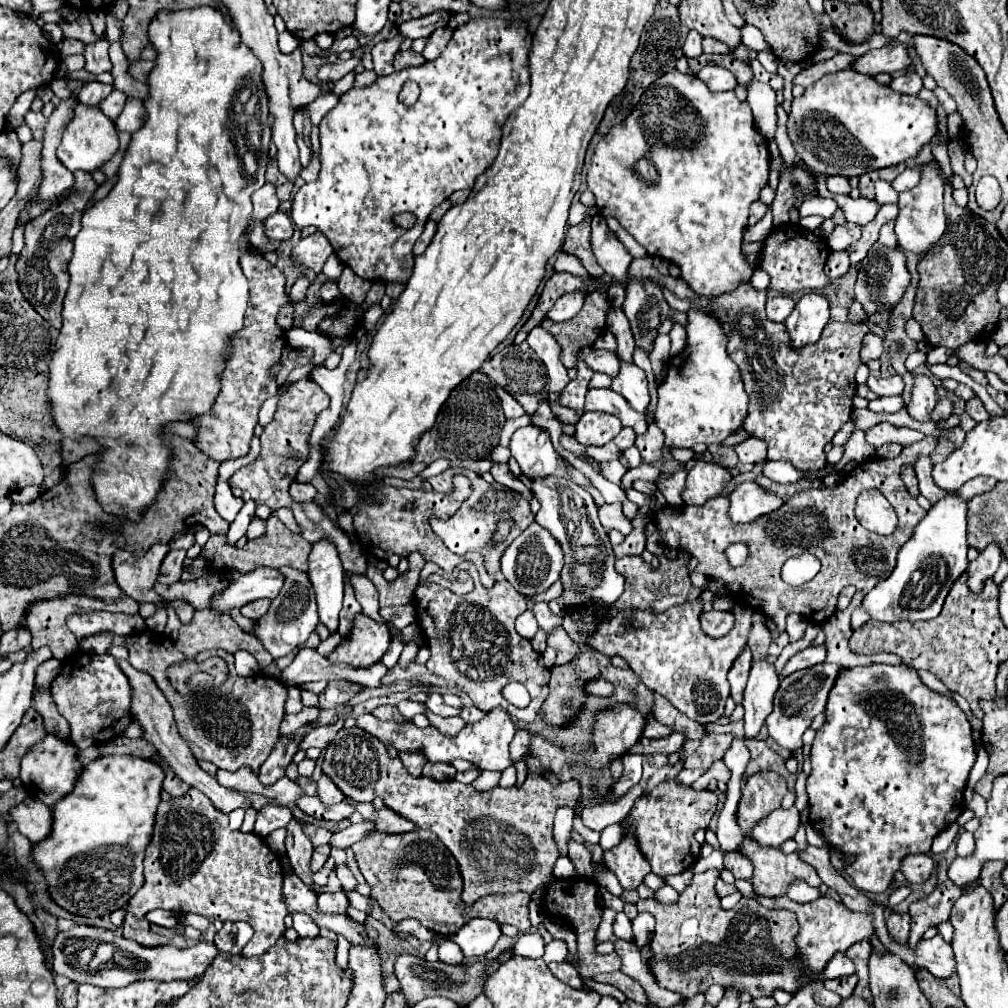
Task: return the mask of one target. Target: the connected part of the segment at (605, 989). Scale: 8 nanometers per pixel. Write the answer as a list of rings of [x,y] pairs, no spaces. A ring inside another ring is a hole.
[[[585,978],[585,986],[589,986],[589,988],[591,988],[591,990],[595,990],[595,992],[599,992],[601,996],[611,994],[611,996],[615,996],[619,1002],[625,1002],[625,996],[623,996],[623,994],[619,994],[619,990],[617,990],[617,988],[613,988],[613,986],[609,986],[609,984],[599,984],[599,982],[595,982],[593,978]]]

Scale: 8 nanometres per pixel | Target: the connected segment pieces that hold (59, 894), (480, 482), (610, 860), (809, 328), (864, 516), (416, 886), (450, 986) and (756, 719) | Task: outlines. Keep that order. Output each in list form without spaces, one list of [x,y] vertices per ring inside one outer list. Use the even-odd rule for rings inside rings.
[[[99,756],[93,762],[89,762],[87,766],[83,766],[83,772],[79,774],[79,778],[75,782],[73,792],[67,794],[61,802],[57,802],[53,806],[53,832],[49,834],[47,840],[43,840],[41,844],[35,844],[35,848],[33,848],[33,858],[41,866],[41,870],[45,872],[49,892],[59,906],[63,906],[65,910],[69,910],[73,914],[79,914],[79,916],[85,916],[85,918],[93,920],[93,918],[109,914],[117,908],[123,908],[129,902],[129,898],[143,886],[143,856],[145,856],[145,848],[149,846],[149,838],[153,834],[153,822],[155,822],[155,816],[157,816],[157,806],[161,804],[163,780],[165,780],[163,764],[159,764],[155,760],[137,758],[137,756]]]
[[[449,468],[443,474],[435,476],[435,478],[429,478],[433,490],[437,492],[449,492],[451,490],[451,480],[456,474],[462,474],[467,476],[473,484],[473,492],[469,496],[469,500],[465,500],[461,504],[461,508],[447,520],[441,520],[441,518],[431,518],[431,526],[433,526],[433,532],[445,542],[445,546],[455,552],[455,554],[465,554],[469,550],[479,550],[483,556],[485,556],[485,566],[487,566],[487,572],[495,578],[495,580],[503,580],[503,574],[499,570],[499,558],[503,556],[503,550],[511,544],[511,540],[515,540],[531,522],[533,522],[533,512],[531,508],[527,506],[527,502],[523,502],[523,498],[511,490],[507,490],[505,494],[509,496],[507,498],[507,504],[495,504],[495,486],[489,486],[479,474],[475,473],[472,470],[460,469],[460,468]],[[513,496],[513,498],[511,498]],[[501,518],[513,518],[515,520],[515,528],[511,530],[511,534],[507,536],[507,540],[503,544],[499,544],[497,548],[489,546],[489,538],[495,530],[495,524],[501,520]]]
[[[627,832],[627,836],[623,836],[615,848],[603,852],[603,860],[607,868],[615,872],[625,890],[637,888],[643,882],[643,876],[651,872],[649,860],[641,854],[637,836],[633,832]]]
[[[805,294],[783,322],[789,334],[789,348],[799,350],[821,338],[823,328],[829,322],[829,304],[821,294]]]
[[[865,490],[857,498],[855,514],[857,520],[871,532],[887,536],[897,528],[897,514],[881,490]]]
[[[373,830],[369,838],[361,838],[351,846],[355,852],[355,860],[371,884],[371,898],[393,918],[401,922],[405,918],[417,918],[431,932],[441,936],[455,934],[467,920],[471,918],[489,918],[497,924],[513,924],[519,932],[529,932],[529,916],[527,904],[531,902],[529,892],[513,892],[513,894],[491,894],[479,898],[475,906],[467,906],[461,902],[463,878],[453,854],[449,854],[447,862],[447,846],[431,834],[429,830],[413,830],[405,834],[387,834]]]
[[[403,954],[395,962],[395,976],[401,984],[401,992],[403,992],[409,1006],[413,1006],[415,1002],[419,1002],[427,996],[445,996],[445,998],[451,998],[455,1002],[461,1002],[461,1006],[467,1006],[483,992],[483,986],[487,980],[485,972],[491,964],[493,964],[493,960],[477,960],[475,964],[461,962],[457,966],[449,966],[449,964],[443,964],[439,960],[427,962],[425,958]]]
[[[767,660],[755,662],[749,672],[749,682],[745,688],[743,708],[745,708],[745,736],[755,738],[765,724],[765,718],[773,710],[773,696],[779,688],[779,676]]]

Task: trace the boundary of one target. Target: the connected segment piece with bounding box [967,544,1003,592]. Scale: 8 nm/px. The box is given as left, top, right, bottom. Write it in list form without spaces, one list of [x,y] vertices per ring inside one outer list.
[[[989,544],[977,556],[977,560],[969,562],[969,568],[967,568],[969,570],[969,580],[967,580],[967,584],[973,592],[979,592],[983,588],[983,582],[997,572],[1001,558],[1003,558],[1001,548],[997,544]]]

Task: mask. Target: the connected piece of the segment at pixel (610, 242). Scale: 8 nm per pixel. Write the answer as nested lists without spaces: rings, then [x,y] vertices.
[[[601,214],[593,216],[591,222],[591,244],[597,262],[605,270],[605,274],[613,276],[613,286],[609,286],[607,296],[613,306],[621,306],[625,300],[625,274],[629,270],[629,262],[633,260],[625,246],[617,240],[617,236],[609,230],[607,222],[601,218]]]

